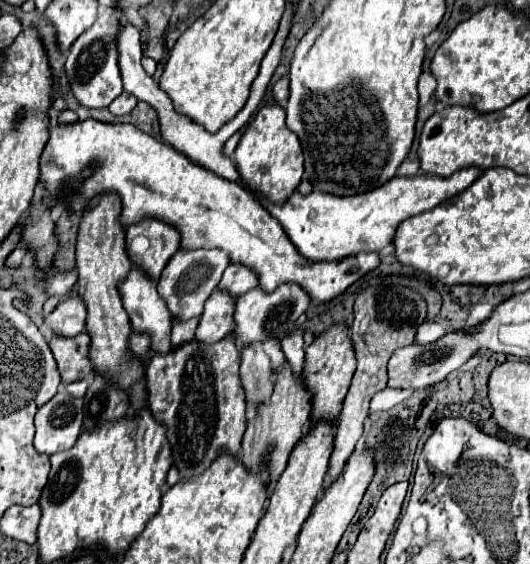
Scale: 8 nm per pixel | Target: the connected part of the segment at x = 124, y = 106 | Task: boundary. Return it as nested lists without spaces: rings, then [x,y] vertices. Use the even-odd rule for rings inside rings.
[[[122,92],[116,100],[112,100],[112,104],[108,106],[108,110],[112,112],[112,114],[130,114],[132,112],[132,108],[136,106],[136,96],[132,96],[132,94],[128,94],[128,92]]]

